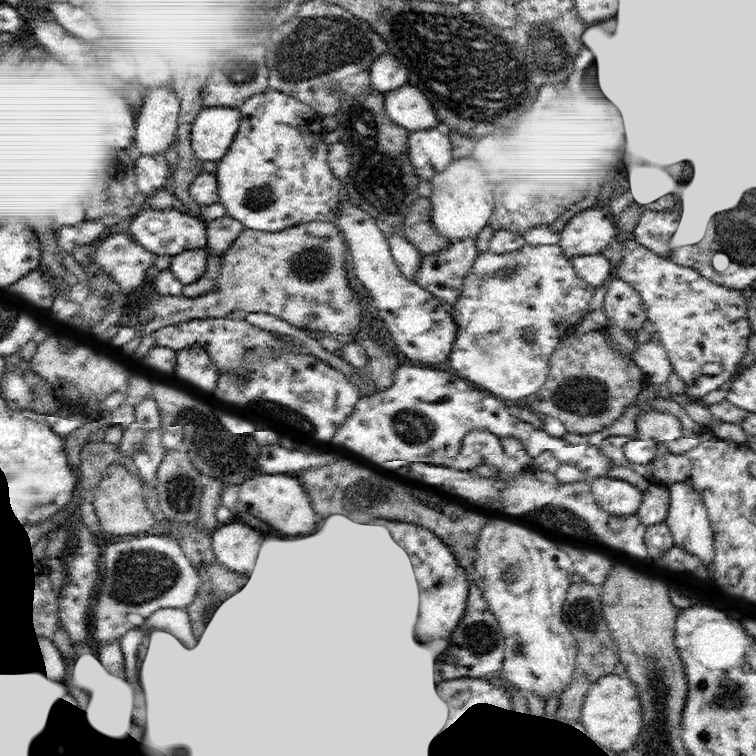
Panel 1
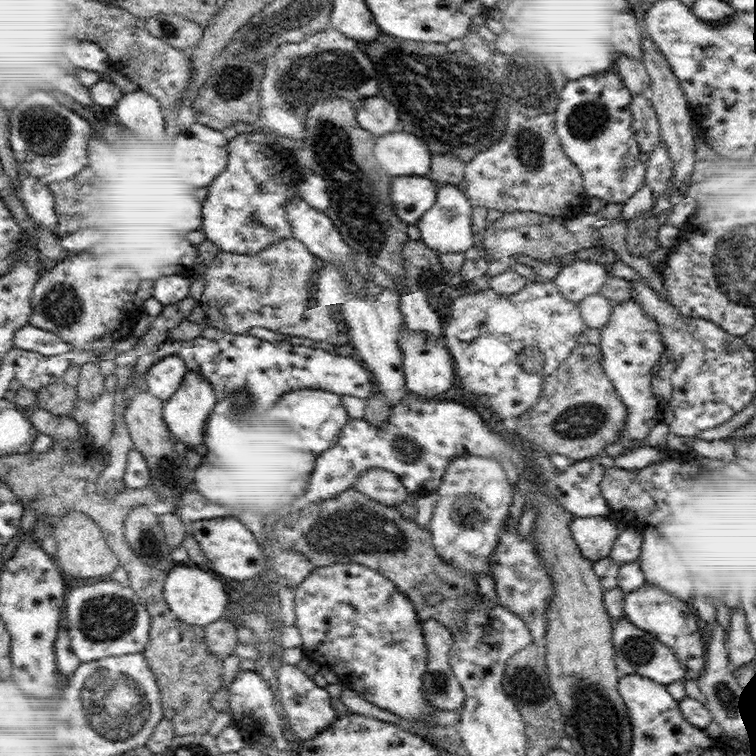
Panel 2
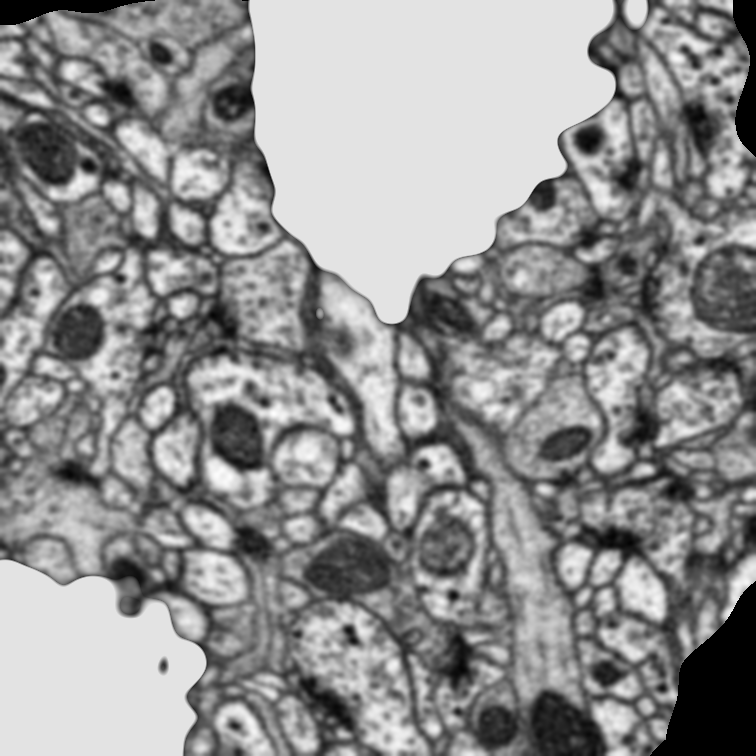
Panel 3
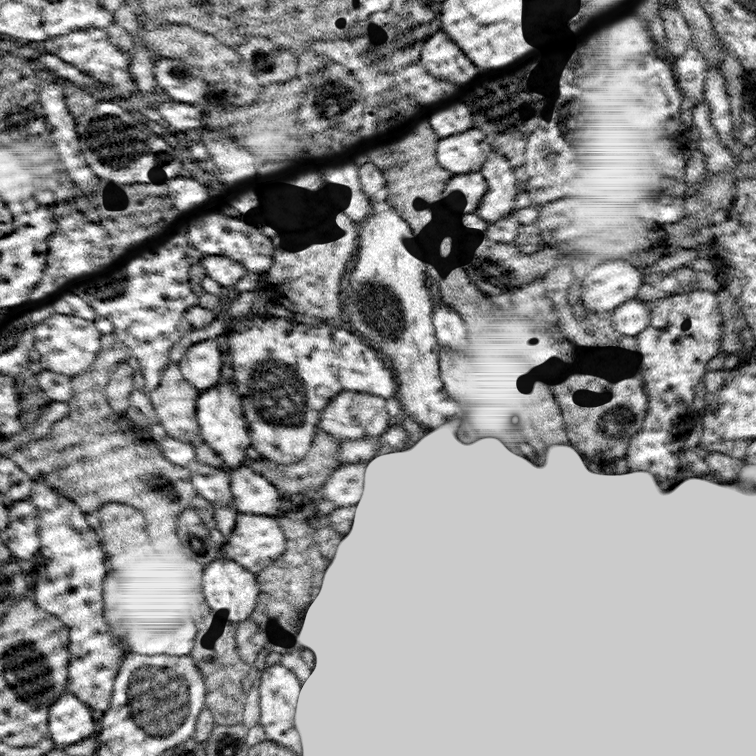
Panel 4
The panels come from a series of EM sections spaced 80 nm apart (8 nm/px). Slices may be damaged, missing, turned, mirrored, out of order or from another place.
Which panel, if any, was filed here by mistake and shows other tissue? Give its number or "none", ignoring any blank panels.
none

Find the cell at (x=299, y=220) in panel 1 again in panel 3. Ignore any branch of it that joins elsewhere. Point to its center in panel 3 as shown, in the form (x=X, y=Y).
(x=244, y=222)

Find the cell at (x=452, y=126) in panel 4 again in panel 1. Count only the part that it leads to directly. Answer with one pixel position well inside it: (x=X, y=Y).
(x=388, y=74)

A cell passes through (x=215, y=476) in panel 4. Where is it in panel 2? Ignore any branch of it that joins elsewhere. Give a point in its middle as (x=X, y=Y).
(x=192, y=505)

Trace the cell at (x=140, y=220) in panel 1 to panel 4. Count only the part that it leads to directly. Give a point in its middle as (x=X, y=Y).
(x=211, y=233)

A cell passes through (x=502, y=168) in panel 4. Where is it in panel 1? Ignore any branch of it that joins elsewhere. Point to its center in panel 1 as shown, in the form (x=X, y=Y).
(x=462, y=200)

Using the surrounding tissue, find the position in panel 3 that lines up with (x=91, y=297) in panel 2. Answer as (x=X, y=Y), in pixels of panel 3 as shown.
(x=109, y=322)

